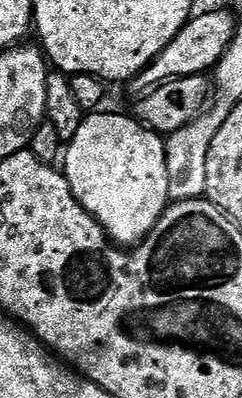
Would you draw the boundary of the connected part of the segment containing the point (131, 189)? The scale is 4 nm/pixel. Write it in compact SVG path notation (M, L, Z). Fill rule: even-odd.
M92 112L85 117L82 128L74 140L66 143L62 154L62 173L70 184L72 195L94 216L94 220L108 234L109 238L121 248L131 248L144 241L162 212L170 205L170 177L167 176L167 148L165 139L155 130L149 130L137 122L135 117L124 114L104 114Z

